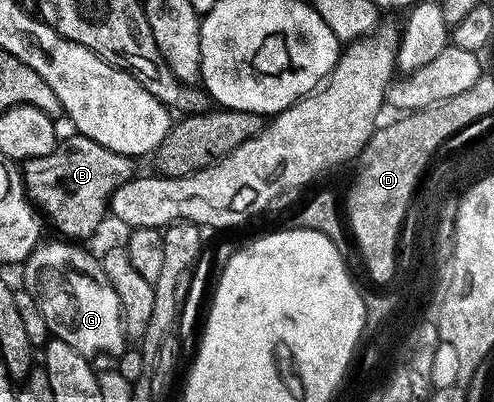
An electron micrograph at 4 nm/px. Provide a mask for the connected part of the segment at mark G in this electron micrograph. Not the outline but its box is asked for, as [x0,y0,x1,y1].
[23,239,127,359]

